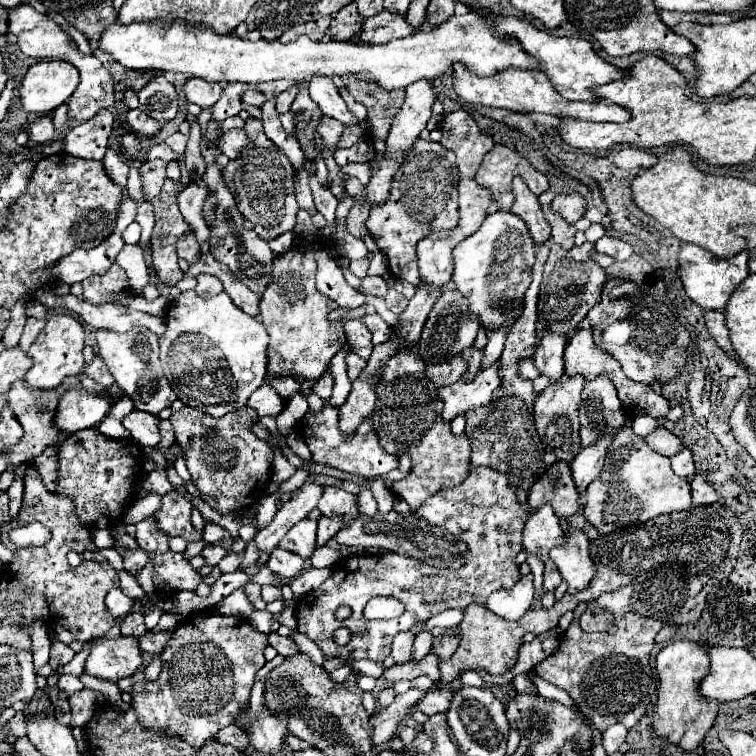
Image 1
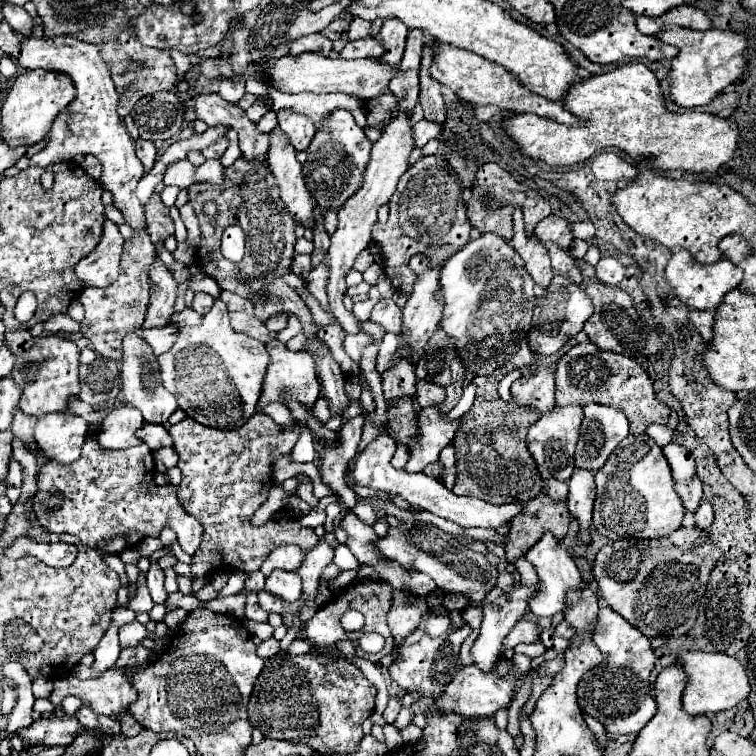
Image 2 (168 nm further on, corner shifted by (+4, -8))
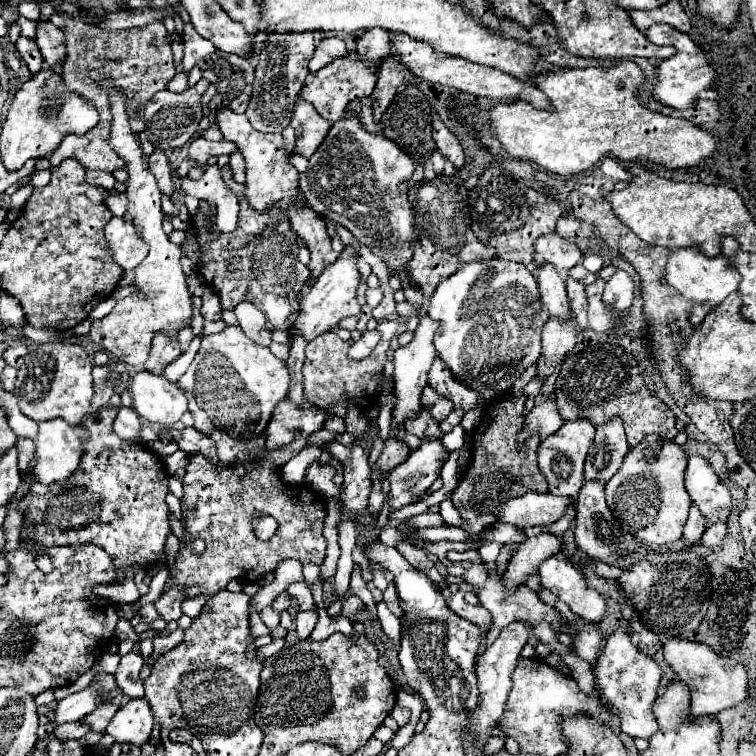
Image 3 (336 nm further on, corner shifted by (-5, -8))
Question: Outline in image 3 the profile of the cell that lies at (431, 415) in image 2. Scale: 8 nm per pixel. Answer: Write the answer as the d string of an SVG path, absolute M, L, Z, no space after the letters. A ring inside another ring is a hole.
M423 440L421 448L411 452L409 460L389 474L389 510L413 504L431 488L431 484L439 478L445 452L447 448L441 440Z

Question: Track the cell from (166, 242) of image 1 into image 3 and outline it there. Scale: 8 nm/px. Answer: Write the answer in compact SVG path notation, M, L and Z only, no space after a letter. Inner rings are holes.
M159 334L153 340L153 348L145 362L145 370L153 372L153 374L163 374L165 366L171 364L173 360L177 360L179 354L181 354L181 348L179 348L177 338L167 338L167 336Z

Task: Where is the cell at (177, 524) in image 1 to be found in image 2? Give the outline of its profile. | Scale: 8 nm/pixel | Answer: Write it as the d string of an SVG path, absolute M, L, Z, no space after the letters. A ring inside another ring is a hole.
M88 436L84 442L84 454L80 454L78 460L74 460L72 464L48 460L40 468L38 494L34 496L34 512L48 532L68 532L72 536L78 536L84 546L90 546L102 554L120 554L126 548L134 548L146 536L160 536L166 526L176 532L182 550L186 554L194 554L202 540L202 524L178 502L174 486L154 484L154 474L154 460L146 444L138 444L128 450L106 450L98 444L94 436Z

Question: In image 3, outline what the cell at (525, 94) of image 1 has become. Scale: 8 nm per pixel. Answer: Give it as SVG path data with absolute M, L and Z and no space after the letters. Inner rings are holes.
M389 34L389 42L393 44L399 60L409 68L409 72L413 72L421 80L451 86L451 88L457 88L461 92L469 92L473 96L485 96L485 98L493 98L493 100L525 100L525 102L531 102L535 108L549 108L547 96L543 92L539 92L533 84L519 82L513 76L509 76L497 68L469 62L461 56L439 54L437 50L431 48L431 44L407 38L407 34Z

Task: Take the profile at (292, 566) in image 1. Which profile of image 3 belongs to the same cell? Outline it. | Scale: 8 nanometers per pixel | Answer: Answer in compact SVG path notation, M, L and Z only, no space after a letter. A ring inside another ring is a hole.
M295 582L295 584L291 584L291 586L287 588L287 592L297 600L297 604L299 604L301 610L313 610L313 608L315 608L313 594L311 594L311 590L307 588L305 582L301 582L301 584Z

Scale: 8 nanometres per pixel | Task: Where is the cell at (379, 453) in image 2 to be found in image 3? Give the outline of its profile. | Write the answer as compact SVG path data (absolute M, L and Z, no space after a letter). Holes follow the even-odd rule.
M527 492L519 498L511 498L509 502L493 506L489 510L497 516L497 522L507 522L507 524L513 524L513 526L519 526L519 528L527 528L527 526L535 526L535 524L557 522L573 502L575 502L575 498L559 498L559 496L553 496L551 492L545 492L545 494Z

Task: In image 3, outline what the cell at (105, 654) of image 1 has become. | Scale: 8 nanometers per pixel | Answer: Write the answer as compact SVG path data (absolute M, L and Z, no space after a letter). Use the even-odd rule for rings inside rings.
M145 698L129 700L127 704L121 704L119 712L113 716L107 734L111 734L119 744L143 746L151 738L153 724L155 718Z

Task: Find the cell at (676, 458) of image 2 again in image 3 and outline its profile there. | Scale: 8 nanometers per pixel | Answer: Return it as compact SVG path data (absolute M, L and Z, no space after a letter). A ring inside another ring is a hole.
M689 456L685 486L695 506L703 514L707 526L713 526L717 522L727 522L733 508L731 492L725 484L719 482L717 474L711 470L711 464L705 458Z

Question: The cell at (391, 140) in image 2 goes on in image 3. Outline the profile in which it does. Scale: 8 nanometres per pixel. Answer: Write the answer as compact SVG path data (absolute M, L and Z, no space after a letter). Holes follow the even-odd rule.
M345 248L337 262L327 266L323 270L323 274L317 278L317 282L311 286L311 292L301 300L299 304L299 310L297 310L297 316L291 324L291 332L299 332L305 342L311 342L315 340L319 334L327 332L329 328L333 328L341 318L347 318L347 316L357 316L359 310L361 310L361 304L357 302L355 298L355 292L353 290L341 290L339 288L357 288L359 286L359 270L355 266L357 262L357 254L353 248Z

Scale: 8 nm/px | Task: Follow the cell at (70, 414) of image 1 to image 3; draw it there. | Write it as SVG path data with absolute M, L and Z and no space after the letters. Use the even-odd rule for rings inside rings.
M61 418L39 422L39 434L35 438L33 478L41 484L47 484L47 486L69 478L79 466L85 440L87 440L87 430L83 430L83 426L71 426L71 424L63 422Z

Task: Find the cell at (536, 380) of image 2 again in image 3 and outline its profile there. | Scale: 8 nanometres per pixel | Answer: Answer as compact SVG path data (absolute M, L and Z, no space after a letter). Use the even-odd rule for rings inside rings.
M547 398L539 406L533 406L533 410L527 414L525 426L519 432L519 446L523 446L525 440L529 436L533 436L533 434L537 434L539 440L545 440L551 434L555 434L561 426L563 426L563 420L561 420L561 416L557 412L555 400Z

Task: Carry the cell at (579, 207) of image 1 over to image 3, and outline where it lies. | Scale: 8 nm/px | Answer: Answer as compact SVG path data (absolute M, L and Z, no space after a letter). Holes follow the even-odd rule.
M555 232L537 238L533 246L535 246L533 254L535 268L541 268L543 264L553 264L559 272L567 272L569 268L577 266L581 260L579 248Z

